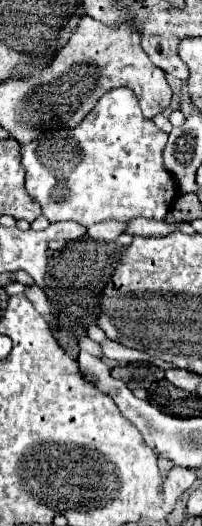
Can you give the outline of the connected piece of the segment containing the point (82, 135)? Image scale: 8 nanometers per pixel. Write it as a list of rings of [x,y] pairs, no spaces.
[[[115,88],[101,96],[93,112],[75,130],[63,128],[55,138],[43,136],[21,146],[21,162],[27,170],[25,188],[41,204],[49,222],[73,220],[91,226],[103,220],[133,220],[137,216],[163,220],[175,198],[173,176],[163,168],[165,144],[167,134],[141,114],[135,94],[129,88]]]

